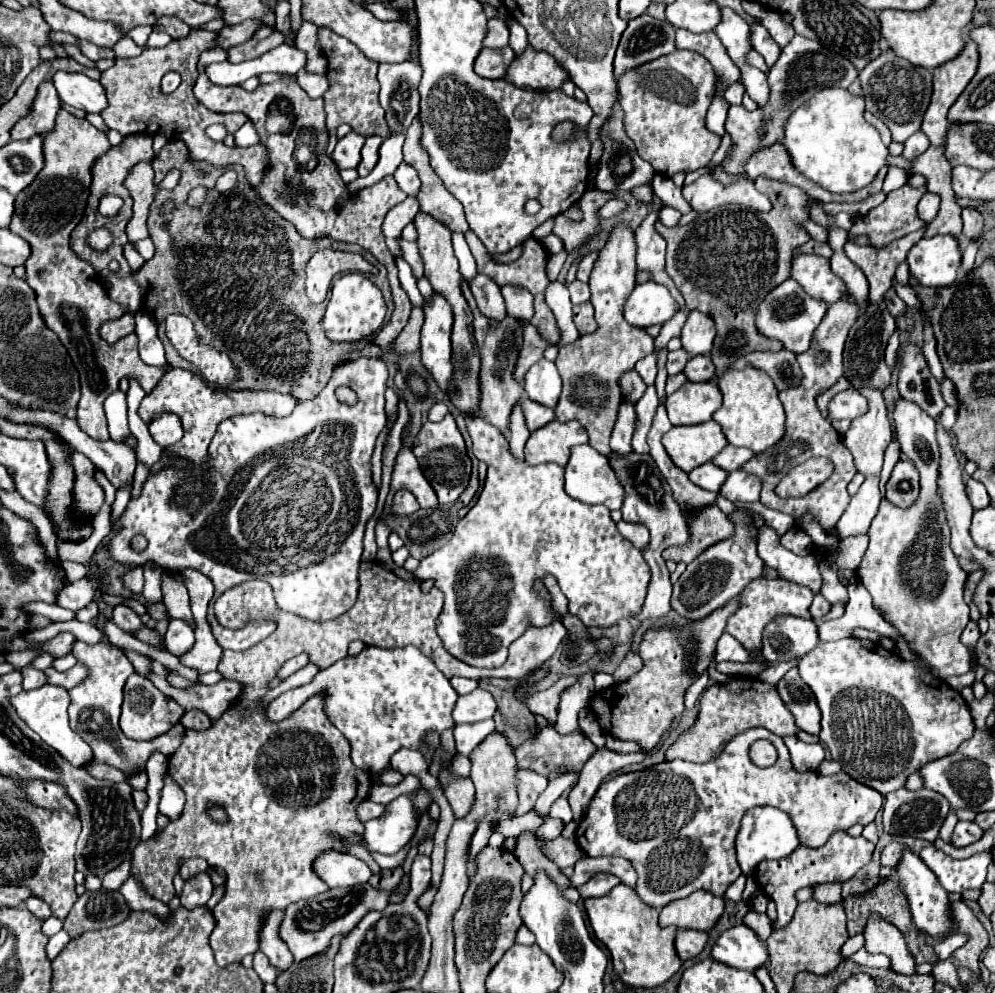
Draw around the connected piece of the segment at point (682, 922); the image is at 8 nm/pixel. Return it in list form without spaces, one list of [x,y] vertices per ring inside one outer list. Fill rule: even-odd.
[[[694,891],[692,895],[668,903],[660,911],[662,927],[678,927],[678,929],[698,929],[708,931],[714,927],[718,917],[724,911],[724,899],[710,895],[708,891]]]

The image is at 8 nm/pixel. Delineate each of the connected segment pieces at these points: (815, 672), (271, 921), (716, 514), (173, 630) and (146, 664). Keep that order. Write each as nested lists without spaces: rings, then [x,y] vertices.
[[[854,637],[820,643],[816,651],[810,651],[800,659],[798,669],[802,681],[812,689],[822,713],[820,741],[830,749],[832,759],[842,765],[842,771],[882,795],[900,789],[910,773],[918,771],[928,761],[954,753],[974,735],[974,721],[960,693],[880,645],[866,647],[866,641]]]
[[[274,909],[262,919],[262,931],[258,933],[260,951],[270,959],[270,963],[278,969],[288,969],[292,965],[292,953],[278,935],[278,923],[282,921],[284,909]]]
[[[716,505],[702,509],[696,517],[692,517],[688,521],[688,527],[690,527],[690,533],[692,533],[690,543],[684,545],[684,547],[670,547],[670,549],[666,549],[662,553],[664,559],[690,563],[706,547],[712,547],[714,543],[718,543],[722,539],[728,539],[736,531],[736,525]]]
[[[170,619],[166,631],[166,647],[172,655],[180,657],[194,645],[194,629],[184,619]]]
[[[124,649],[124,655],[126,659],[130,659],[130,663],[134,665],[134,671],[142,677],[148,677],[152,673],[152,659],[144,653],[138,653],[138,651],[130,651],[130,649]]]

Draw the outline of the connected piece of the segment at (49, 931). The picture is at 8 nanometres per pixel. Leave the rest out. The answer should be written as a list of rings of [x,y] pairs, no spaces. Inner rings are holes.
[[[48,917],[48,919],[42,923],[42,933],[44,933],[46,937],[56,935],[60,929],[62,929],[62,921],[56,919],[56,917]]]

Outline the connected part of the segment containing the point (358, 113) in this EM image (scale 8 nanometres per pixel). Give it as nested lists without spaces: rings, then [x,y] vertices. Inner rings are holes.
[[[320,27],[318,29],[318,43],[324,51],[324,57],[328,59],[328,81],[330,81],[330,91],[323,96],[324,110],[326,112],[326,129],[334,131],[336,127],[342,124],[348,124],[352,127],[352,131],[370,137],[370,135],[380,135],[380,137],[390,137],[390,131],[386,131],[386,119],[384,119],[384,111],[378,103],[378,91],[380,85],[376,81],[376,71],[378,71],[378,63],[372,59],[366,59],[358,47],[354,47],[354,43],[350,43],[348,39],[342,39],[340,35],[334,35],[328,27]],[[354,75],[366,75],[362,77],[358,83],[354,83]]]

